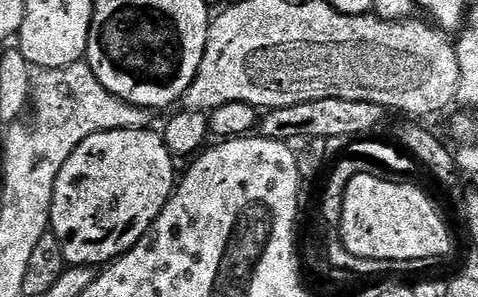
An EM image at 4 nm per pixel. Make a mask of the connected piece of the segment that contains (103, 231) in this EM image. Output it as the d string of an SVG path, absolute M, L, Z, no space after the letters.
M111 129L90 135L66 159L52 196L50 231L62 247L69 266L104 267L130 252L158 219L178 184L177 162L164 145L163 136L152 129Z

